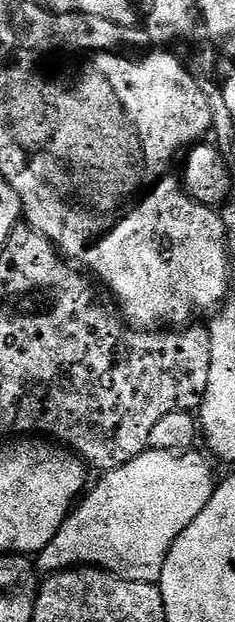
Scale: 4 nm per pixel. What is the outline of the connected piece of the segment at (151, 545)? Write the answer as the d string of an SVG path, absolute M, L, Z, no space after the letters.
M149 448L122 468L107 471L101 477L104 479L83 495L82 501L68 515L54 540L50 540L50 544L40 551L39 569L45 575L50 575L58 570L71 570L87 564L108 570L131 582L159 583L162 564L166 564L166 556L174 540L178 540L178 536L182 536L182 532L186 532L188 525L196 519L198 512L210 504L212 493L218 485L217 479L212 479L211 464L202 455L194 453Z

